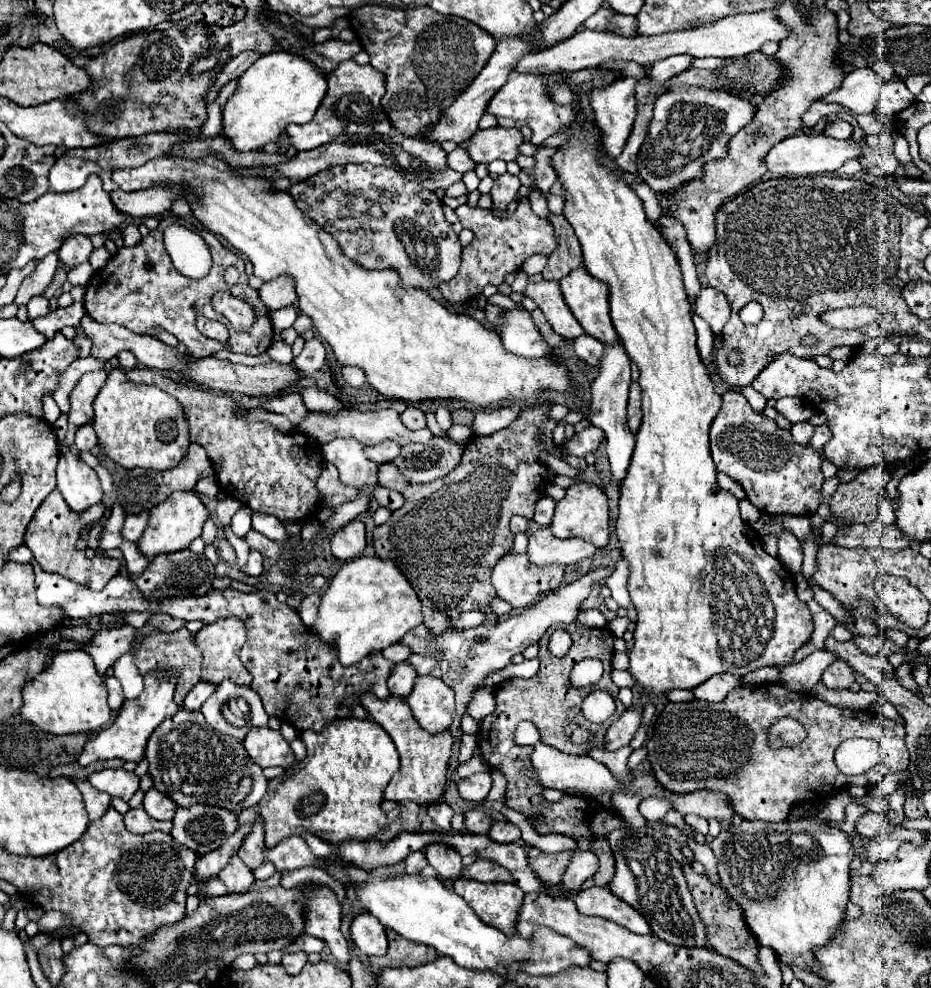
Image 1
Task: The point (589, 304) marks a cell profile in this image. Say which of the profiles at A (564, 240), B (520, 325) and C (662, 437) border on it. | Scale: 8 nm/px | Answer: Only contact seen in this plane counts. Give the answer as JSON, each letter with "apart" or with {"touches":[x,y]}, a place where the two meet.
{"A":{"touches":[569,272]},"B":"apart","C":{"touches":[608,297]}}

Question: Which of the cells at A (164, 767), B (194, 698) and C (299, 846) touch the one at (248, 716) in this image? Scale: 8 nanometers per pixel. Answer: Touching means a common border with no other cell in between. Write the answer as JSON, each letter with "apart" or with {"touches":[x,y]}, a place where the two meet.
{"A":{"touches":[216,730]},"B":{"touches":[207,697]},"C":"apart"}

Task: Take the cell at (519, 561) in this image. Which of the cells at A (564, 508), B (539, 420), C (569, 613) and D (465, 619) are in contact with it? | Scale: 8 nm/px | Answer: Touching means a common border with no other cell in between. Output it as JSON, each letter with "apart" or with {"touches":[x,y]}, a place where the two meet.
{"A":"apart","B":{"touches":[491,573]},"C":{"touches":[538,599]},"D":"apart"}

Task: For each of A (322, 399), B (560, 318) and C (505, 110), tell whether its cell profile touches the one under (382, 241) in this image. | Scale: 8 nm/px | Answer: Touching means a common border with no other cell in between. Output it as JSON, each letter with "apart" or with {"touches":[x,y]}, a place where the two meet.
{"A":"apart","B":"apart","C":"apart"}

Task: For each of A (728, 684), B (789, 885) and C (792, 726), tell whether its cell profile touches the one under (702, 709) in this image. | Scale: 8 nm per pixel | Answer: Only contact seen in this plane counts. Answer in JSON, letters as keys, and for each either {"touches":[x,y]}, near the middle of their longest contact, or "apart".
{"A":{"touches":[720,700]},"B":{"touches":[764,820]},"C":{"touches":[788,746]}}

